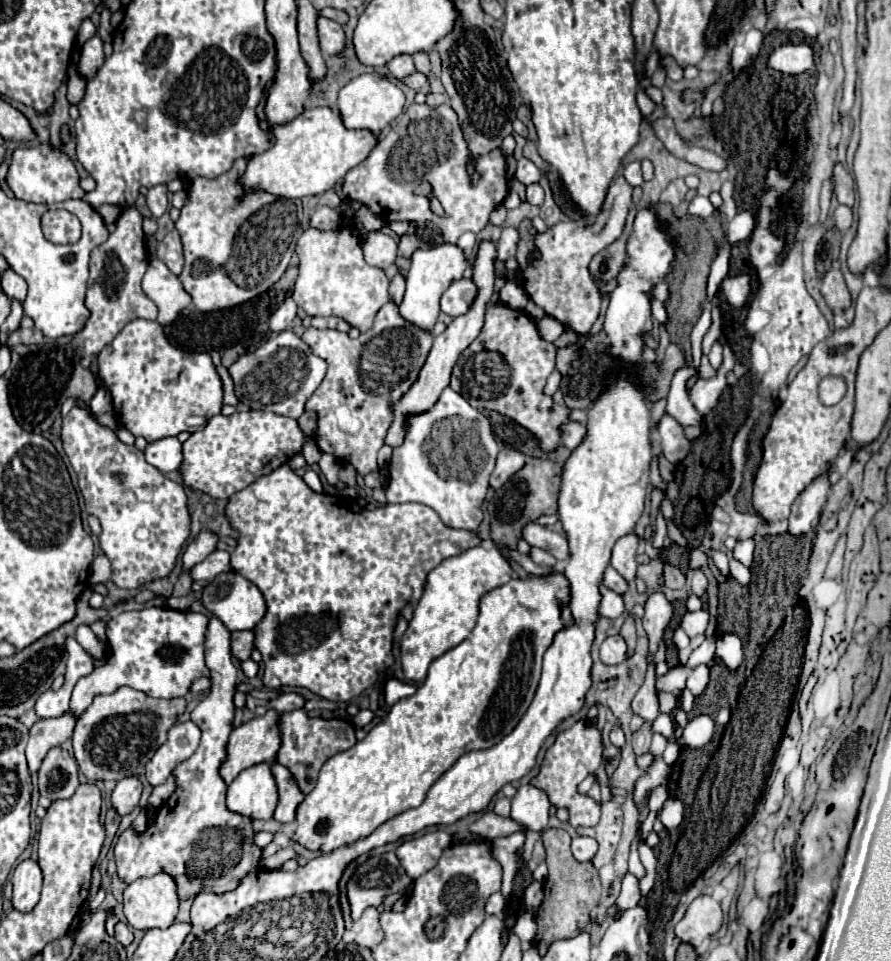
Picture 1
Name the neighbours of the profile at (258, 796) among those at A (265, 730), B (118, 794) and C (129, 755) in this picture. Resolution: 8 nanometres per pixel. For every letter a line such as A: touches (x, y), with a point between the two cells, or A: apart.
A: touches (246, 768)
B: apart
C: apart

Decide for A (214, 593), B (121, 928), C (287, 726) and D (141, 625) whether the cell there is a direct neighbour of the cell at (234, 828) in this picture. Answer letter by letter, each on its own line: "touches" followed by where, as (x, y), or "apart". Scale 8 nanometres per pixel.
A: touches (222, 623)
B: apart
C: apart
D: touches (204, 648)

